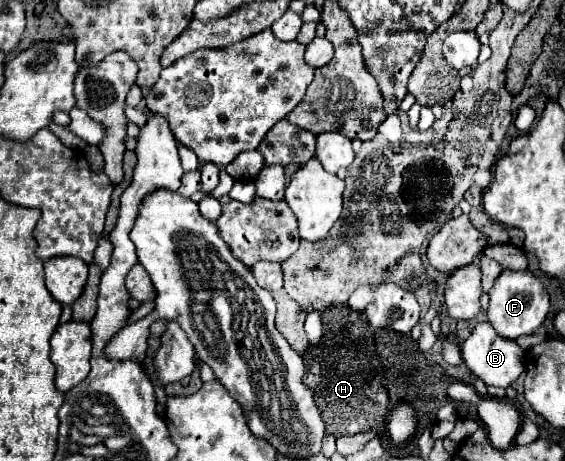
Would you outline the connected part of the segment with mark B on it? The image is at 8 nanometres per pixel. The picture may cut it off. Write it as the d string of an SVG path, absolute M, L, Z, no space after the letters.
M490 322L476 324L468 340L462 344L462 360L470 368L470 372L488 386L508 388L524 372L524 350L514 340L498 336Z

